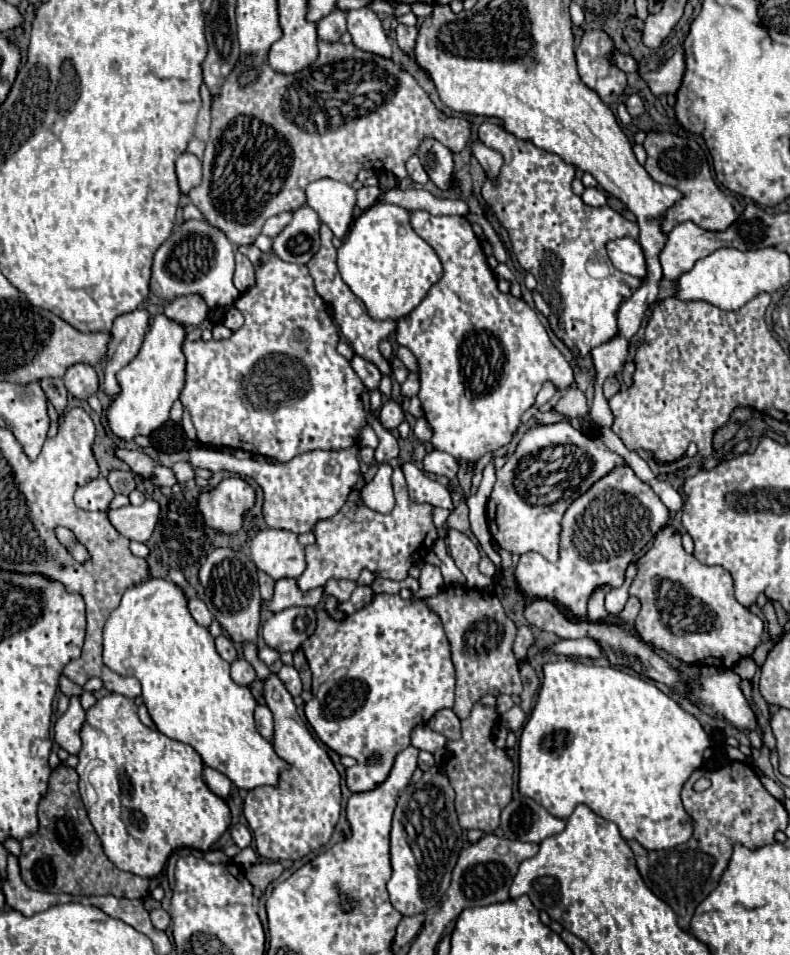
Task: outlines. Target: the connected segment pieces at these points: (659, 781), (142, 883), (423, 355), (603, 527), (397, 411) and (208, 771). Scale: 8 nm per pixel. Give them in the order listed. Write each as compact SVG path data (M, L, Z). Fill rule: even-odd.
M556 660L556 662L546 662L544 664L544 680L542 680L542 688L538 694L538 702L526 722L526 726L522 728L522 736L520 736L520 776L518 776L518 790L522 796L532 798L534 802L538 802L540 806L544 806L552 816L566 820L574 806L578 804L586 804L594 814L614 822L620 830L620 836L624 840L636 840L640 842L646 850L664 850L664 848L672 848L678 846L682 842L686 842L692 834L692 822L690 816L686 814L682 800L680 800L680 790L686 782L686 778L700 768L702 764L702 754L704 750L710 746L710 738L704 732L704 728L700 726L700 722L684 712L672 698L668 698L666 694L662 694L660 690L651 681L645 680L637 675L631 675L616 669L613 666L594 666L594 664L584 664L584 662L576 662L576 660Z
M64 764L52 772L46 796L38 806L38 832L22 840L20 870L28 888L40 892L68 892L74 896L106 896L144 898L148 894L148 878L118 870L102 850L102 842L94 832L86 808L78 794L78 774Z
M424 210L412 212L412 226L440 256L444 276L428 290L426 298L404 318L398 320L396 340L412 350L418 360L420 392L424 418L430 424L434 450L444 450L466 464L470 470L484 454L506 446L520 426L522 414L534 404L538 390L546 380L554 380L558 390L572 384L572 368L560 350L552 344L546 328L536 312L512 294L502 294L496 286L496 276L486 264L482 246L464 216L432 216Z
M616 466L604 478L596 480L590 490L578 496L564 512L560 558L549 562L536 552L522 554L514 570L516 584L524 598L556 602L570 618L584 620L592 592L604 584L614 588L622 586L626 566L650 544L668 516L668 508L632 468Z
M388 400L384 404L379 412L378 419L380 420L384 428L388 430L394 430L400 426L400 422L405 419L405 412L402 410L402 404L398 400Z
M204 766L204 782L208 784L208 788L222 796L222 798L228 798L230 796L230 788L232 788L232 782L228 780L228 776L224 776L222 772L210 768L210 766Z

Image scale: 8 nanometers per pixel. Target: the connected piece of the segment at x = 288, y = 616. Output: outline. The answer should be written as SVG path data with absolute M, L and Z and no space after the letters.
M290 608L274 614L262 626L262 636L268 648L278 652L296 652L300 644L314 632L314 608Z

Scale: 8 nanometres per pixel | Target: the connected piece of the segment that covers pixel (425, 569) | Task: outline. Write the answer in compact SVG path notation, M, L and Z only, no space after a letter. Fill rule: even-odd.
M424 564L422 566L422 574L420 574L420 590L416 592L416 598L432 598L436 596L444 586L440 568Z

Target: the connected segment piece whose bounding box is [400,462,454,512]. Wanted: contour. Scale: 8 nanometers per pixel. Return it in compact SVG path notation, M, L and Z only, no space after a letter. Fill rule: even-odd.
M403 462L400 467L408 484L408 492L410 492L412 502L418 502L418 504L426 502L432 506L448 508L450 512L454 510L452 498L450 498L450 492L446 490L446 486L442 486L438 480L424 476L422 470L412 463Z

